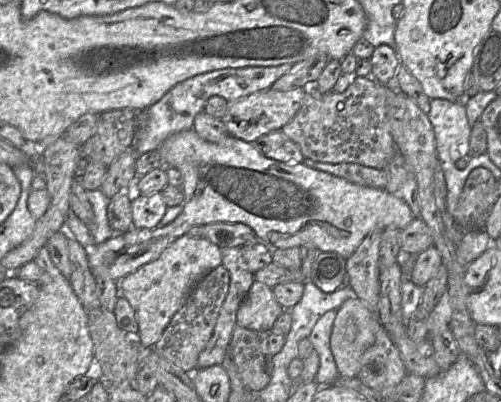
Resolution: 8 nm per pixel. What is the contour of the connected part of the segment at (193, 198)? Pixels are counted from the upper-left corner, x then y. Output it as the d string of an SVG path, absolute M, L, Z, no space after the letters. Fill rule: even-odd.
M194 129L181 131L168 137L158 148L164 166L177 168L184 180L183 210L166 226L136 229L116 233L112 238L89 248L88 262L94 276L120 281L146 263L156 259L176 239L195 225L214 222L243 223L271 249L314 245L320 252L334 252L348 259L361 241L374 230L387 227L404 229L415 217L409 205L385 189L361 186L327 172L301 163L284 163L265 157L255 146L234 136L218 143L200 138Z

